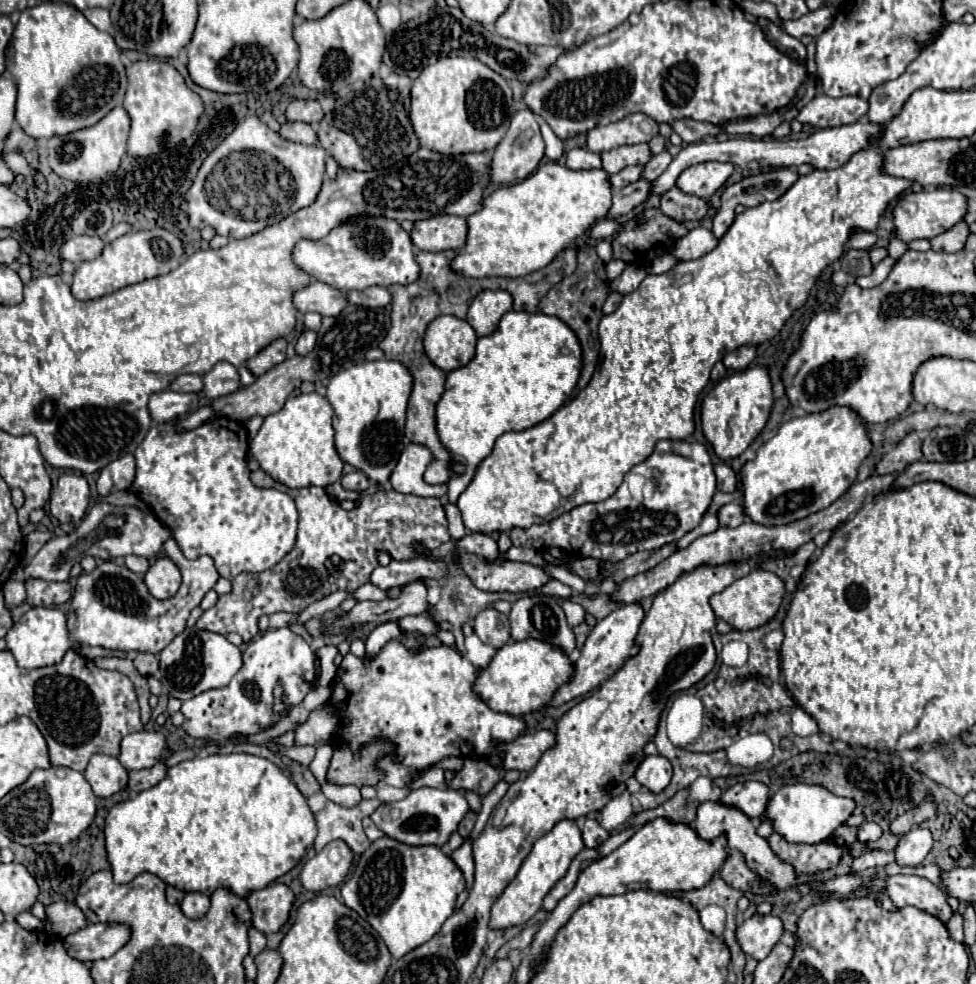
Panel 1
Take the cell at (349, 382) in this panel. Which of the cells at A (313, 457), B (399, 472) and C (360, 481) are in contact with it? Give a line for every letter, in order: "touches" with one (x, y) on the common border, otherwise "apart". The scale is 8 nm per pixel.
A: touches (333, 429)
B: touches (396, 463)
C: touches (365, 475)

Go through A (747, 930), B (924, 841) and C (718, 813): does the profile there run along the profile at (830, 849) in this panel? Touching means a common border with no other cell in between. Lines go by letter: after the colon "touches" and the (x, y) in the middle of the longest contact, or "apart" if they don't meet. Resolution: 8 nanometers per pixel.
A: apart
B: apart
C: touches (781, 858)

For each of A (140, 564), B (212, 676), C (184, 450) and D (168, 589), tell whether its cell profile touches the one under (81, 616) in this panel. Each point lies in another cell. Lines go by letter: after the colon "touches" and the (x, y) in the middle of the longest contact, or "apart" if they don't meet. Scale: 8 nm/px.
A: touches (132, 571)
B: touches (171, 640)
C: touches (197, 557)
D: touches (179, 586)

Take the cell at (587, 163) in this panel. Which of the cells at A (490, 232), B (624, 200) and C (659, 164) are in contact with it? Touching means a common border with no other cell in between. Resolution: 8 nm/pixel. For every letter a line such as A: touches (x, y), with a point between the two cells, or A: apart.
A: touches (580, 169)
B: apart
C: apart

